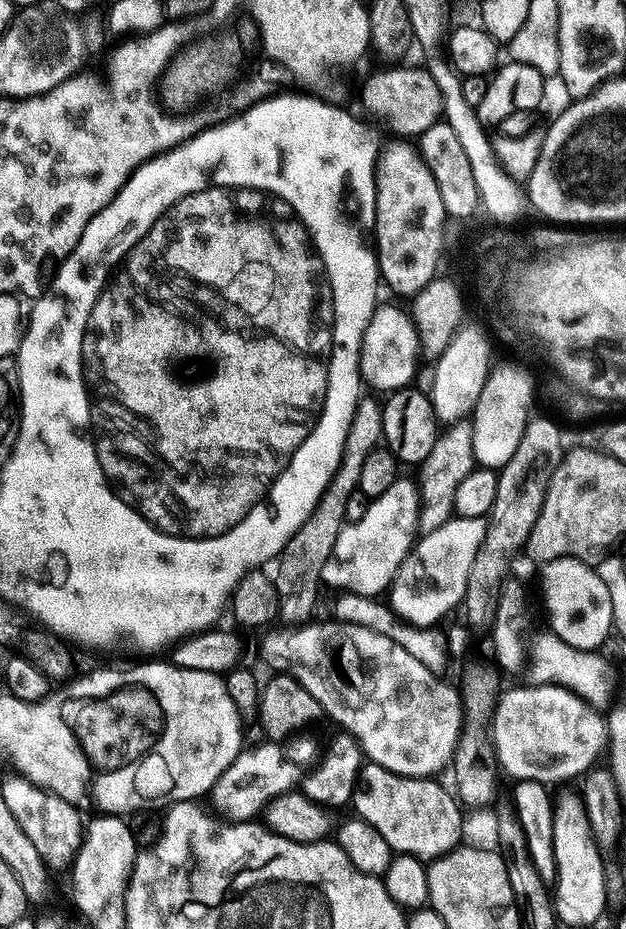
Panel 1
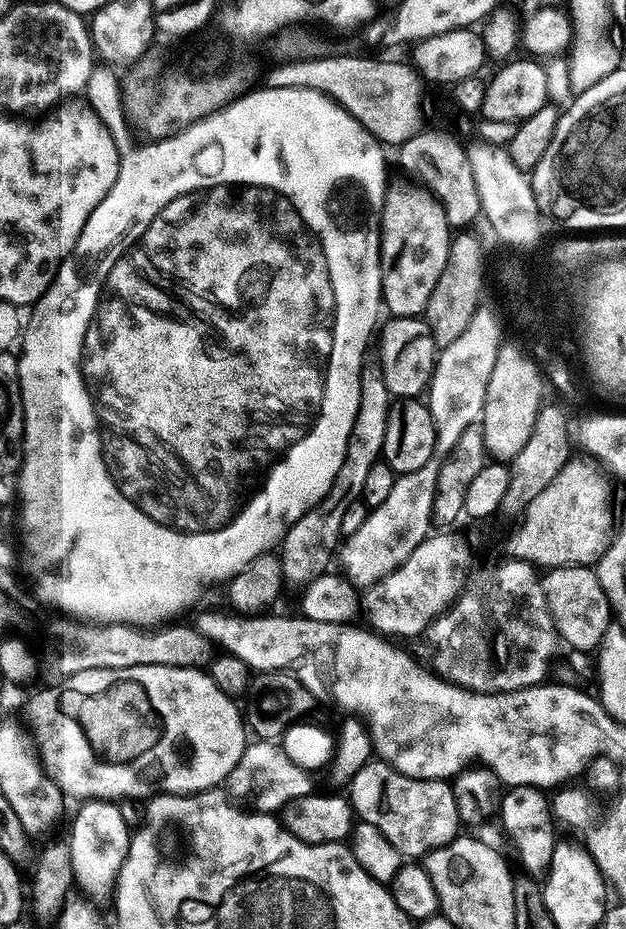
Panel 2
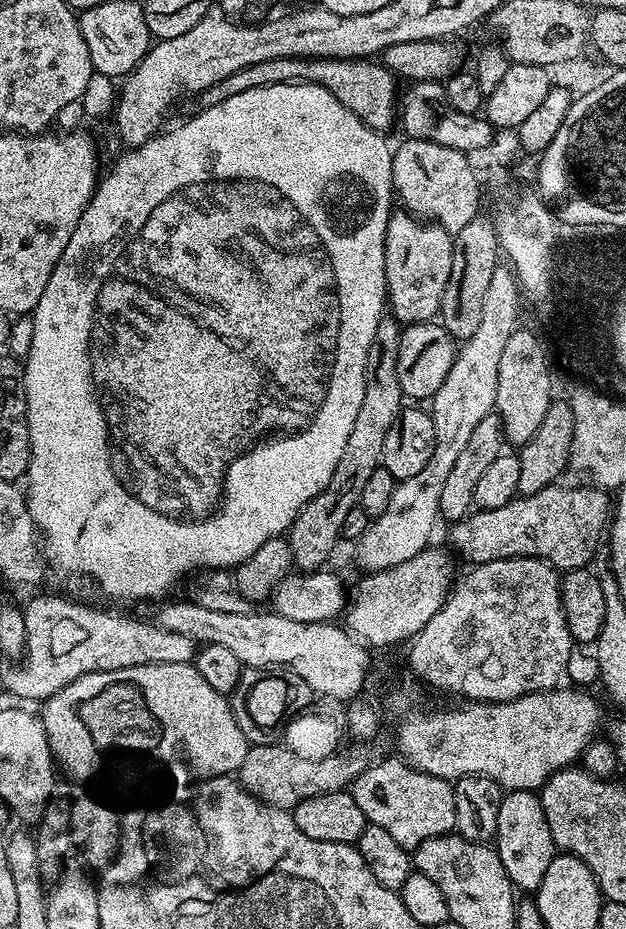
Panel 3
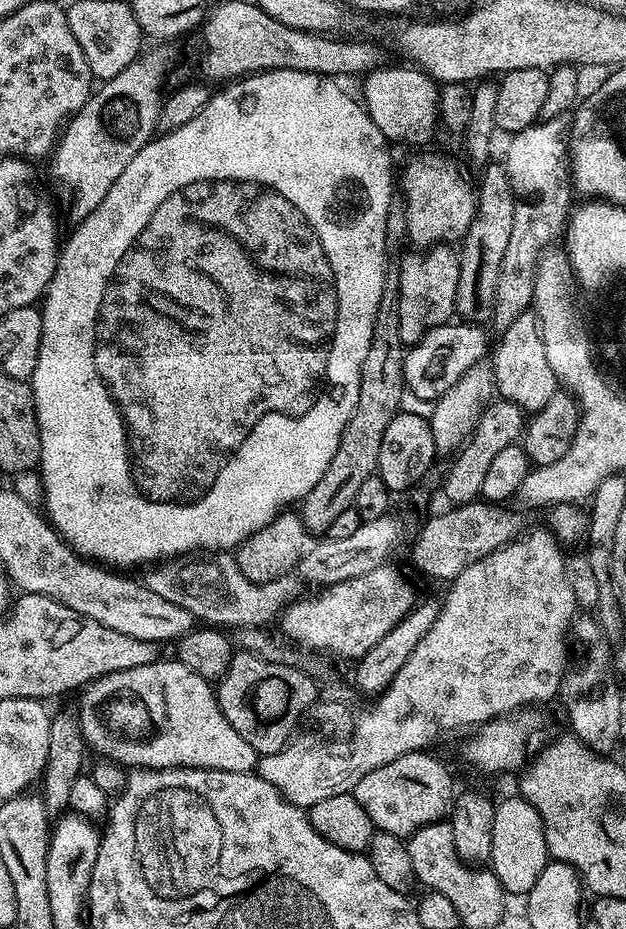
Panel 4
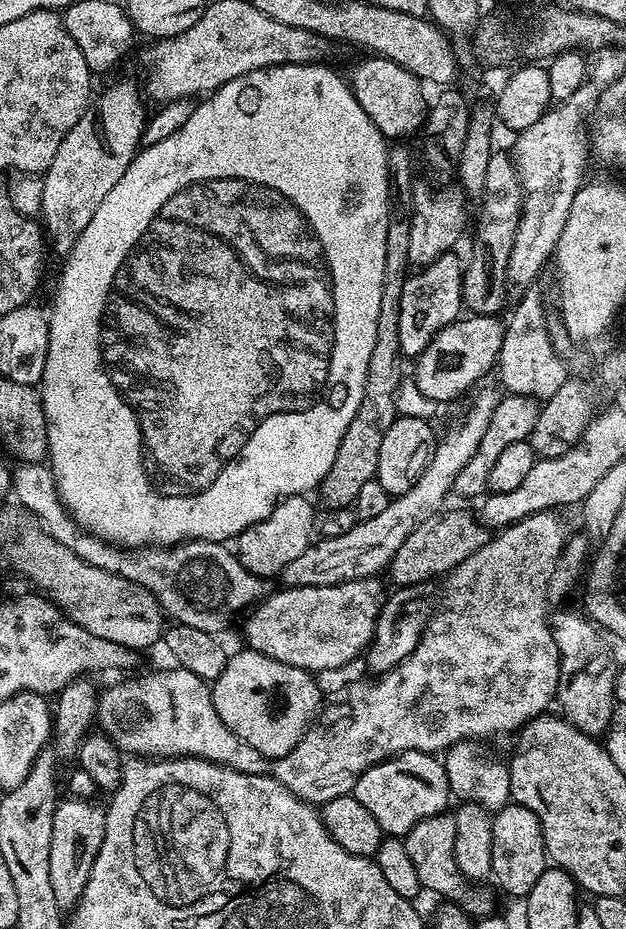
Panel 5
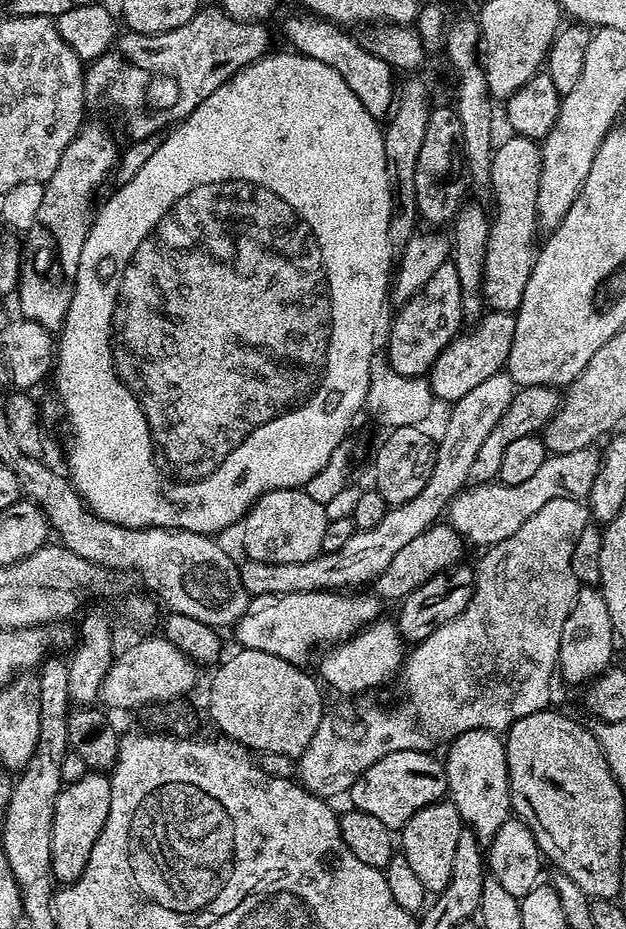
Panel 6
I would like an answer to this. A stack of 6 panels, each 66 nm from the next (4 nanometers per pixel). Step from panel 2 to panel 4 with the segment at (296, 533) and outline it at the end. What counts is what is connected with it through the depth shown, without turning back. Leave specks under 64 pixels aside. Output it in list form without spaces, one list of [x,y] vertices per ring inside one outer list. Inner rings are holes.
[[[392,278],[385,279],[382,302],[374,318],[374,334],[370,338],[370,350],[366,350],[366,358],[362,358],[360,367],[358,402],[354,406],[350,422],[346,422],[346,430],[342,430],[338,450],[334,450],[334,458],[330,458],[330,466],[326,466],[326,474],[318,478],[314,490],[304,495],[298,508],[300,521],[304,523],[304,530],[309,534],[327,533],[328,527],[338,518],[338,514],[355,505],[356,495],[362,487],[362,482],[366,482],[366,478],[370,478],[376,472],[378,450],[382,450],[382,434],[386,434],[386,426],[390,426],[390,422],[405,403],[406,346],[400,337],[399,293],[399,283]]]

